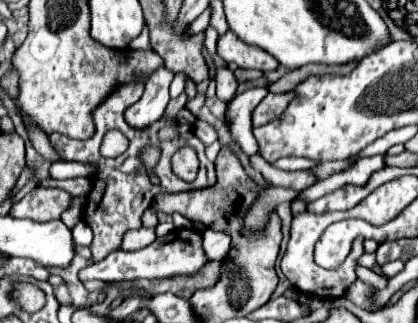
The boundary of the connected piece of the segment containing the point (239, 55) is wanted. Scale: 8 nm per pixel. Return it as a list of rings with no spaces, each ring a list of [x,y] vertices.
[[[231,30],[219,38],[217,52],[227,64],[237,64],[239,68],[257,68],[261,72],[271,72],[279,66],[279,62],[271,54],[257,46],[245,44]]]

